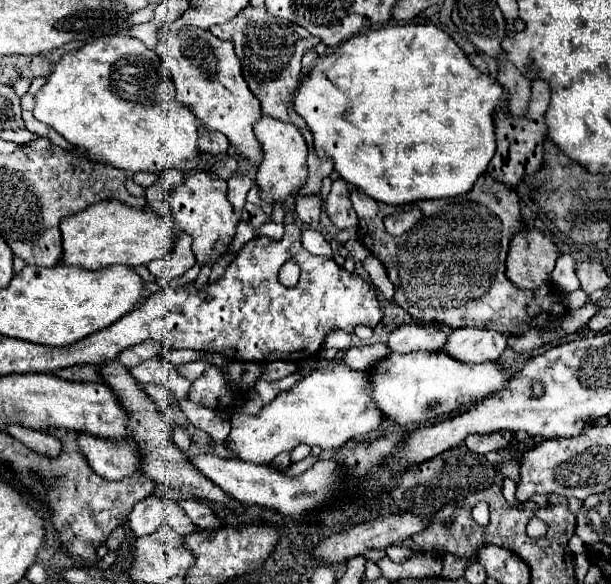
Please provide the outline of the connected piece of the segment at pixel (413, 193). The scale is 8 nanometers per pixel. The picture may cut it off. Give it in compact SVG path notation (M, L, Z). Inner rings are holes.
M388 24L380 30L354 34L352 38L342 42L338 46L338 50L328 52L324 58L318 56L312 64L310 74L300 82L292 108L308 124L308 128L314 136L314 148L316 148L318 158L320 160L330 158L334 162L334 170L340 174L340 178L346 184L360 188L364 194L368 194L370 198L376 198L378 202L402 206L402 204L418 202L418 200L448 198L448 196L452 198L452 196L460 196L460 194L466 194L472 190L474 182L478 180L480 174L486 172L486 168L488 168L488 164L496 152L494 122L492 120L494 120L496 102L502 98L502 94L504 94L502 86L494 78L490 78L488 74L480 74L468 62L466 54L454 44L454 40L446 32L442 32L440 28L436 28L432 24Z

